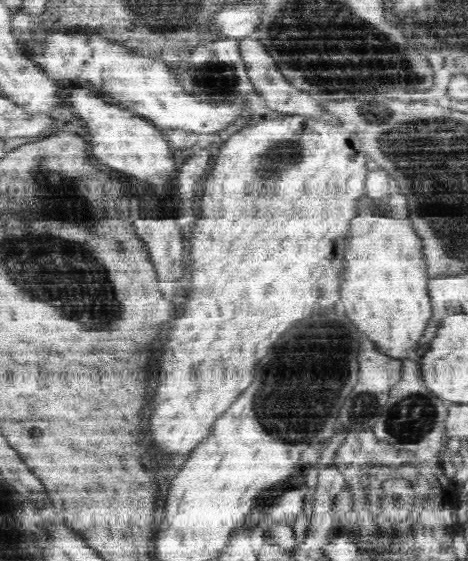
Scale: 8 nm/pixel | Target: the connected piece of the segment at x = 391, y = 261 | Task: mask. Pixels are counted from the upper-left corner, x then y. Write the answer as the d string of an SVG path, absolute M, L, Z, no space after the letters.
M357 215L348 235L348 273L340 297L346 315L390 357L416 357L420 337L433 315L423 238L408 219Z

